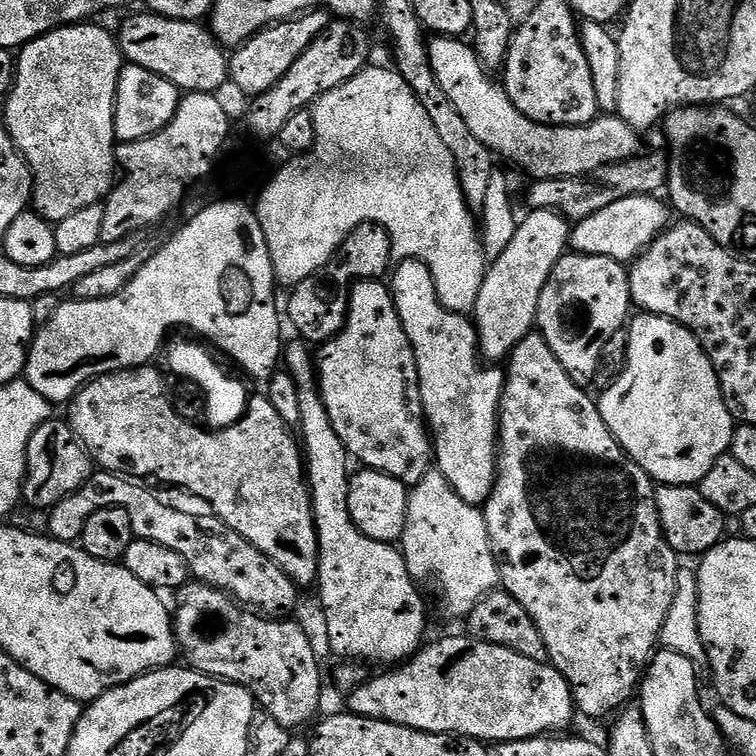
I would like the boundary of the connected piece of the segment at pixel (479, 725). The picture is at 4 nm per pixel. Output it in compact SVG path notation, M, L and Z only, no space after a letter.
M467 634L461 636L444 636L441 640L425 643L415 656L403 661L399 666L393 667L391 670L384 670L381 676L365 679L363 682L351 689L346 696L346 708L351 715L361 716L362 718L370 718L371 720L381 720L382 722L390 722L398 726L406 726L413 728L419 732L442 732L449 736L469 736L471 740L481 742L507 742L510 740L529 740L535 736L547 736L549 734L560 734L565 731L564 728L571 722L572 716L577 715L576 703L572 697L570 686L566 682L566 678L562 678L562 674L553 664L534 658L526 658L522 654L518 654L509 648L503 648L497 644L487 644L481 640L474 640Z

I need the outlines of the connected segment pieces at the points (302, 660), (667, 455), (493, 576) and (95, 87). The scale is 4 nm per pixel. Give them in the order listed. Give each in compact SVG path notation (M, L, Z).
M199 582L182 585L175 596L176 639L179 651L188 659L185 660L187 667L212 676L215 680L227 680L229 684L242 686L263 711L265 708L264 712L269 717L286 729L300 730L303 724L311 725L320 716L319 692L326 680L325 677L320 677L322 665L315 660L310 641L303 633L302 626L296 624L295 619L269 618L267 615L257 614L241 606L221 588L211 588L210 585Z
M636 314L626 328L628 334L628 361L619 376L601 396L598 396L602 422L614 434L614 438L647 476L657 485L687 484L699 485L700 479L732 447L734 421L724 401L724 391L716 377L714 366L696 336L678 322L665 316Z
M430 470L417 484L411 485L402 551L413 580L436 580L444 591L440 596L444 612L456 620L463 621L476 603L489 592L497 591L501 583L500 565L492 553L483 511L458 498L450 482L446 482L438 470Z
M96 22L54 28L19 49L15 57L16 78L12 81L12 91L3 101L2 123L8 127L10 138L24 155L24 161L32 167L31 207L53 226L60 224L62 218L70 218L70 214L78 214L78 210L86 210L86 206L107 201L118 180L114 110L120 69L126 61L120 54L117 37L92 23Z

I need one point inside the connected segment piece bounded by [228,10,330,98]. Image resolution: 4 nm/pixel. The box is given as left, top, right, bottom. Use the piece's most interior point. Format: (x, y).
(259, 63)

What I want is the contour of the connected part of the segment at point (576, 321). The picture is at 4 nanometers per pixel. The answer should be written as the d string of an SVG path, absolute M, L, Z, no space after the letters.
M566 254L554 266L542 290L542 298L538 298L536 328L540 335L546 338L550 350L554 350L554 358L562 362L562 366L568 371L574 383L588 386L592 379L597 379L606 342L610 342L610 338L614 338L614 334L618 334L629 323L628 308L632 307L628 268L621 261L611 260L605 256Z

